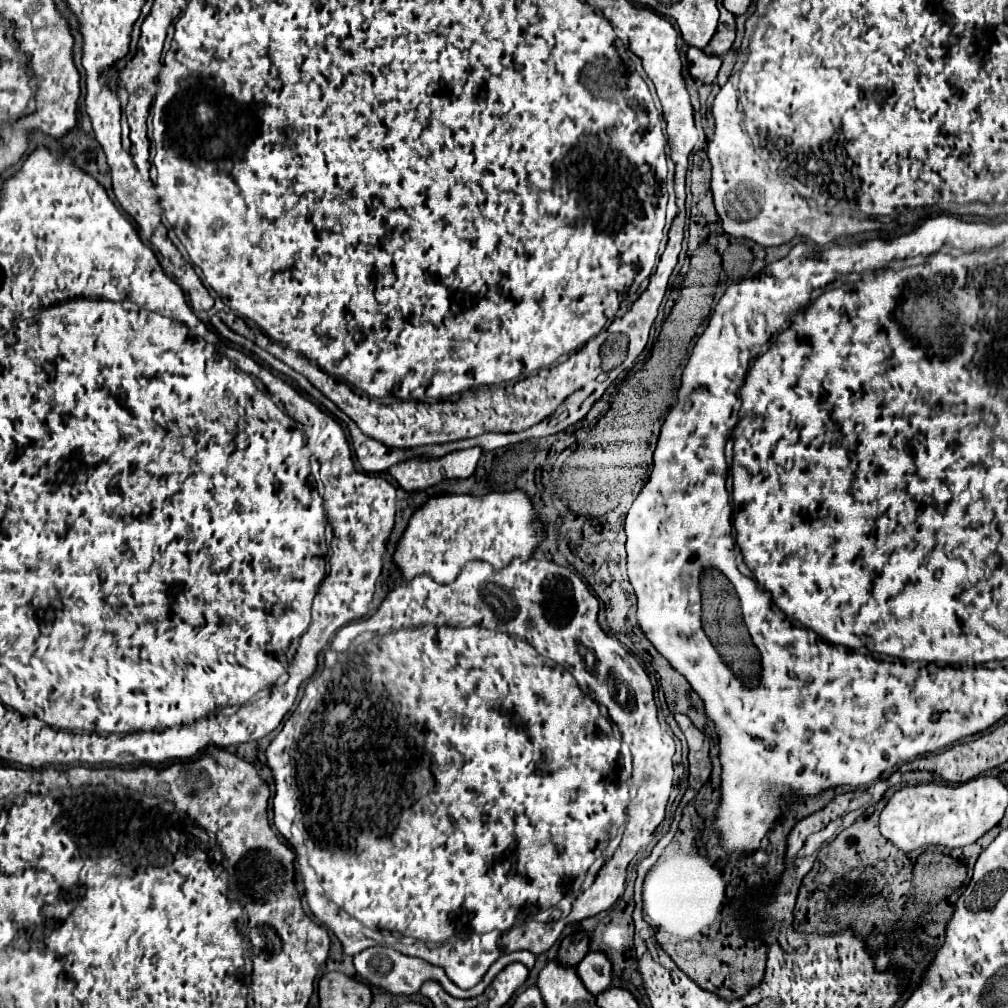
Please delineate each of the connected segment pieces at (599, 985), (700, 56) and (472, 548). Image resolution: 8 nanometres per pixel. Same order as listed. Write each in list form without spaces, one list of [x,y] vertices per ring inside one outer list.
[[[588,953],[580,965],[576,965],[576,975],[592,995],[600,995],[600,991],[610,985],[612,965],[604,953]]]
[[[690,47],[690,49],[688,49],[686,57],[688,57],[690,75],[692,75],[694,79],[702,81],[704,85],[714,83],[716,73],[718,73],[720,63],[722,63],[722,61],[720,61],[720,57],[710,57],[710,55],[706,55],[704,51],[694,49],[694,47]]]
[[[510,491],[510,493],[486,493],[482,497],[472,497],[472,495],[444,495],[444,497],[432,497],[422,509],[418,509],[402,539],[398,541],[396,553],[394,553],[394,563],[400,569],[400,575],[404,581],[412,581],[420,573],[432,575],[436,583],[452,583],[458,573],[462,571],[464,563],[468,561],[488,561],[494,569],[506,567],[514,557],[528,561],[532,557],[534,547],[538,547],[544,539],[544,527],[542,521],[536,517],[536,511],[526,497],[524,491]]]

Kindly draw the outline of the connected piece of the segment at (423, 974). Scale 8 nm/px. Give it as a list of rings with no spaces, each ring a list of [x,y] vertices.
[[[372,947],[372,949],[366,949],[366,951],[358,953],[358,955],[354,955],[354,967],[356,967],[358,975],[360,975],[364,981],[368,981],[372,987],[378,987],[378,989],[382,989],[382,991],[386,991],[386,993],[390,993],[390,995],[414,995],[414,993],[420,991],[420,987],[422,987],[424,981],[436,981],[436,983],[442,985],[442,989],[444,989],[448,995],[458,997],[458,999],[472,999],[472,997],[478,997],[480,993],[486,991],[486,987],[492,983],[492,979],[494,979],[506,965],[516,963],[516,961],[520,961],[522,965],[526,965],[528,969],[532,969],[536,957],[534,957],[532,953],[528,953],[528,951],[516,951],[516,953],[510,953],[510,955],[502,955],[502,957],[488,969],[488,973],[484,975],[484,979],[482,979],[476,987],[472,987],[472,989],[468,989],[468,991],[462,991],[462,989],[458,989],[458,987],[446,977],[444,969],[438,969],[436,965],[430,965],[430,963],[426,963],[424,959],[416,959],[416,957],[402,955],[402,953],[398,953],[398,951],[390,949],[390,947]]]

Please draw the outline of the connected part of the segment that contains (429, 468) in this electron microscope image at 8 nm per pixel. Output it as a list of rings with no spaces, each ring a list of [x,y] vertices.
[[[462,449],[448,453],[442,459],[410,459],[394,465],[390,475],[404,491],[426,491],[442,479],[468,479],[480,459],[480,449]]]

